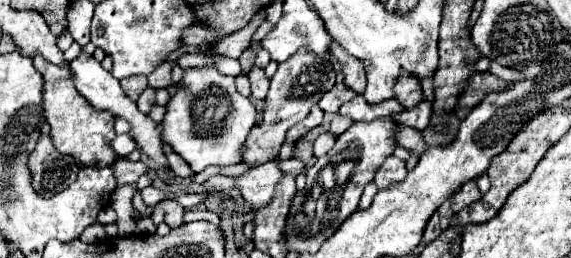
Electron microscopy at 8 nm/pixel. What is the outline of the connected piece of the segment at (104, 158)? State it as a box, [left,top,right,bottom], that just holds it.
[33,57,117,167]

